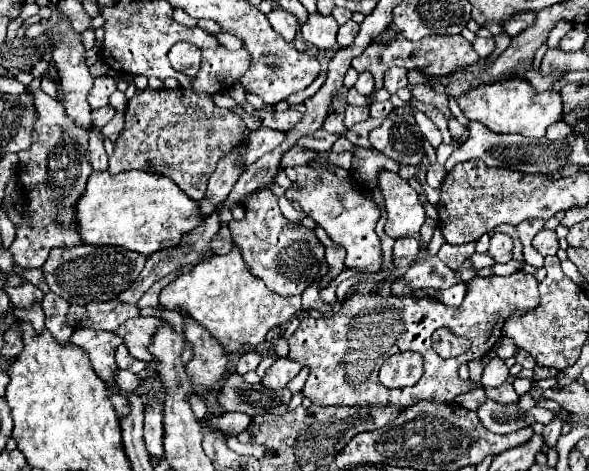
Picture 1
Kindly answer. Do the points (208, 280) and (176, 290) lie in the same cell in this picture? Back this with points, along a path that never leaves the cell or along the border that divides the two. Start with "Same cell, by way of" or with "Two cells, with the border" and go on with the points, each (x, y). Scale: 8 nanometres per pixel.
Same cell, by way of (178, 287)

